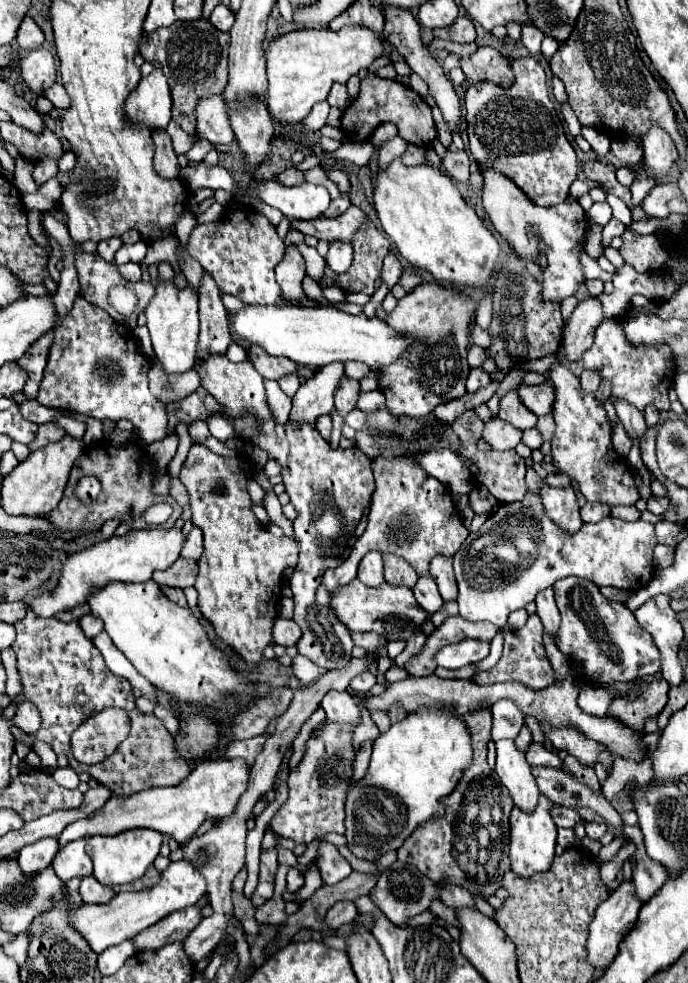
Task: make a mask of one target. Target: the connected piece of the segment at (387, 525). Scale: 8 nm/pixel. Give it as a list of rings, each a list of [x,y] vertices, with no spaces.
[[[394,457],[394,459],[374,459],[372,461],[376,491],[372,495],[372,507],[368,515],[366,531],[356,539],[350,557],[336,569],[324,573],[324,585],[330,593],[338,587],[356,579],[356,569],[360,559],[368,551],[392,553],[402,557],[412,565],[418,575],[430,575],[430,561],[436,555],[454,555],[460,543],[466,541],[468,529],[458,517],[458,509],[448,497],[448,489],[428,475],[414,457]]]

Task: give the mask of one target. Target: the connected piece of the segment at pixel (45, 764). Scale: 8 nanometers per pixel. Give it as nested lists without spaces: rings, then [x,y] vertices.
[[[36,741],[34,743],[34,751],[40,755],[40,759],[42,759],[42,769],[44,771],[54,771],[56,769],[56,753],[52,751],[52,747],[50,745],[46,745],[46,743],[42,743],[42,741]]]

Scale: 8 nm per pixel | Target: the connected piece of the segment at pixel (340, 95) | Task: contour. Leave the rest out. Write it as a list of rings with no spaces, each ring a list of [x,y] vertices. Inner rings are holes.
[[[336,83],[336,85],[330,89],[330,93],[328,93],[328,103],[330,103],[330,107],[346,109],[348,99],[350,99],[350,97],[348,97],[346,85],[340,85],[340,83]]]

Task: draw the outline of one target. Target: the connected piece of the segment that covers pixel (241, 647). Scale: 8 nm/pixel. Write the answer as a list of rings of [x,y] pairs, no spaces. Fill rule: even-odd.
[[[192,445],[182,471],[180,481],[188,489],[190,503],[192,503],[192,521],[204,533],[204,553],[198,559],[198,577],[196,577],[196,591],[198,591],[198,609],[206,621],[214,627],[216,635],[234,651],[238,653],[250,669],[258,669],[262,663],[262,651],[266,645],[272,643],[270,625],[278,615],[280,603],[280,579],[286,567],[294,567],[298,563],[298,543],[296,539],[274,537],[250,511],[250,495],[246,493],[246,477],[250,475],[250,463],[246,457],[226,459],[212,453],[204,445]],[[218,485],[224,485],[224,493],[216,491]]]

